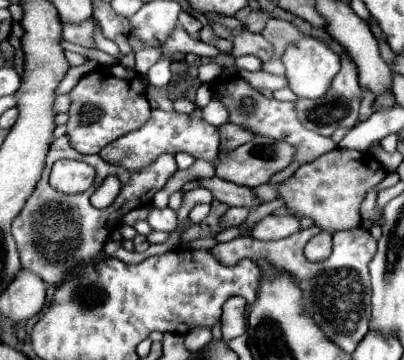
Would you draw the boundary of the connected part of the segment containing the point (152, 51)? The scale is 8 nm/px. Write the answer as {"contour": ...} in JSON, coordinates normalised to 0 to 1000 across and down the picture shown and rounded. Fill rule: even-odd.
{"contour":[[[317,100],[317,117],[337,150],[337,194],[342,200],[366,200],[376,178],[386,178],[401,156],[401,133],[376,133],[361,122],[347,122],[347,111]]]}

